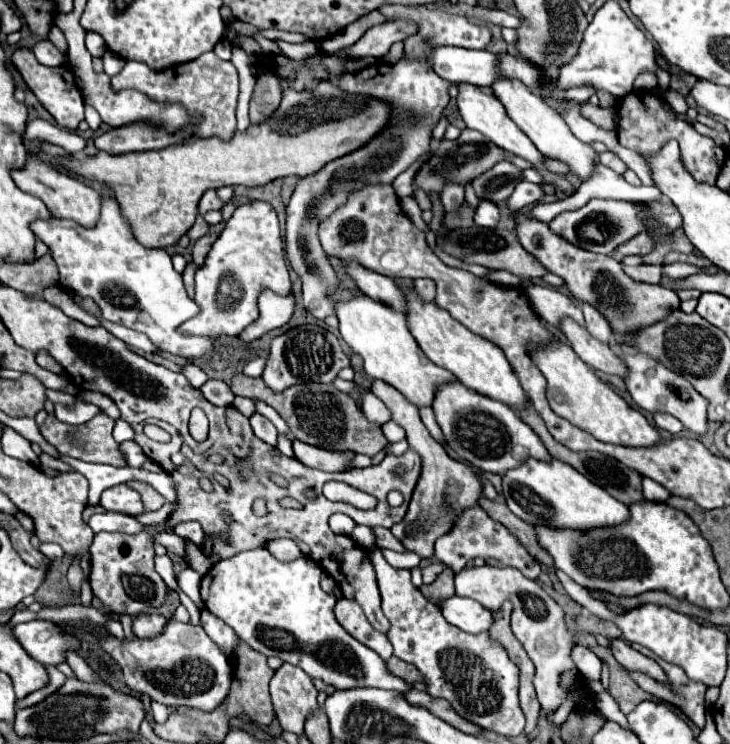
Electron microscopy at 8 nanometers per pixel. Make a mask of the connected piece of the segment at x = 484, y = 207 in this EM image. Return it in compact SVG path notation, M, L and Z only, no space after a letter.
M482 200L476 208L476 214L474 214L474 222L478 226L484 226L484 228L492 228L496 226L500 220L500 210L498 210L498 204L494 202L488 202L488 200Z

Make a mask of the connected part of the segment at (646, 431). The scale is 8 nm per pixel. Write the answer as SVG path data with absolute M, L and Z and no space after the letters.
M552 342L546 346L530 346L530 356L536 362L536 366L542 370L544 378L548 380L548 402L552 410L566 418L570 424L582 428L584 432L596 436L602 442L612 442L620 446L632 446L632 448L652 448L660 444L660 434L654 426L648 424L648 420L634 408L630 408L624 398L620 398L606 382L602 382L590 366L586 366L576 352L566 346L564 342Z

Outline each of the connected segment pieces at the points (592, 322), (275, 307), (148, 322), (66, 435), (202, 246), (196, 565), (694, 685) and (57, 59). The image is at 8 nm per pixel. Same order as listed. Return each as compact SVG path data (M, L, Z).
M582 304L582 312L584 312L584 318L586 318L586 330L598 338L600 342L608 344L610 338L612 338L612 330L610 330L610 324L600 316L600 312L594 312L592 306L588 304Z
M264 288L264 290L260 292L260 298L258 298L260 316L258 316L258 320L254 320L248 328L244 328L244 332L240 334L240 338L242 338L244 342L250 342L250 340L256 340L256 338L260 338L262 334L274 330L274 328L284 326L284 324L292 318L294 306L296 306L294 294L280 296L280 294L272 292L270 288Z
M108 196L102 198L102 214L92 230L72 220L50 218L34 222L32 232L48 244L60 270L60 286L94 298L104 318L146 334L160 350L186 360L202 358L212 352L212 336L182 336L176 332L182 322L200 312L200 306L186 294L182 274L172 268L170 254L162 248L144 248L136 240L116 200Z
M104 412L96 414L90 422L80 424L80 426L70 426L70 424L62 424L56 418L48 416L44 426L40 428L40 434L58 448L60 454L84 460L84 462L94 462L94 464L112 464L112 466L124 466L124 458L120 456L118 444L112 438L112 428L114 428L114 420L110 416L106 416Z
M206 234L206 236L202 236L200 240L196 240L196 242L192 244L192 258L194 258L194 264L196 264L196 266L200 266L200 264L204 262L204 256L208 254L208 248L212 246L214 240L216 240L214 234Z
M186 540L184 554L188 554L188 564L190 564L190 568L196 570L200 576L204 576L204 574L210 570L210 560L202 554L202 550L200 550L194 542Z
M656 658L658 664L662 666L662 670L666 672L668 684L656 682L644 674L632 674L632 678L638 682L640 688L644 688L646 692L650 692L652 696L674 704L678 708L684 710L684 714L698 726L704 728L704 694L706 694L706 686L700 682L692 682L688 680L688 676L684 674L684 670L680 666L668 664L666 660Z
M50 40L36 42L36 46L32 48L32 52L40 60L40 64L44 64L44 66L60 66L66 60L66 56Z

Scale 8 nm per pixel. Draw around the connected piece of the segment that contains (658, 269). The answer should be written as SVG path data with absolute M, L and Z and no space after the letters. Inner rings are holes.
M638 264L638 266L624 266L624 272L638 280L638 282L648 282L652 284L654 280L660 280L662 276L662 266L654 266L654 264Z

